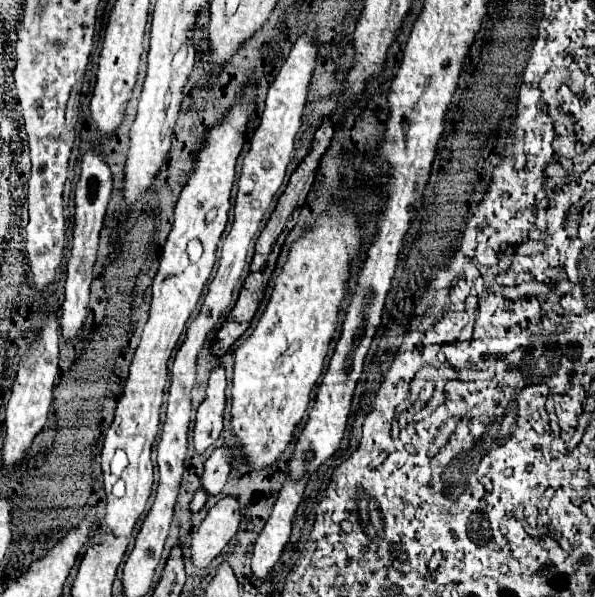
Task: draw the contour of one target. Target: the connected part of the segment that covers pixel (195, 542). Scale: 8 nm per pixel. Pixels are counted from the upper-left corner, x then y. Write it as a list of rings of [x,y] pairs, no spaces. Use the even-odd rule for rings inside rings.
[[[223,496],[213,508],[209,508],[203,524],[191,540],[191,556],[195,566],[207,568],[223,546],[235,536],[241,522],[241,506],[233,496]]]

